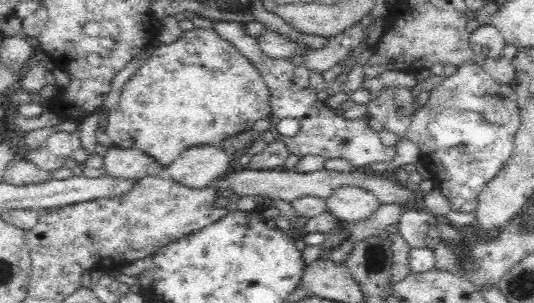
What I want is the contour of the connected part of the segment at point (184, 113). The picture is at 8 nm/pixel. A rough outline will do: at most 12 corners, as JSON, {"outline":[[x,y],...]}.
{"outline":[[212,29],[160,45],[107,135],[169,166],[270,118],[256,67]]}

